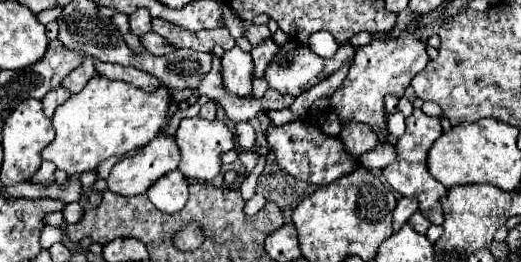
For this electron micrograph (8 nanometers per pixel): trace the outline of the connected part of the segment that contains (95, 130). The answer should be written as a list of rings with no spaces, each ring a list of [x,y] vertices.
[[[94,76],[82,92],[72,94],[52,116],[56,138],[42,150],[42,158],[56,164],[66,174],[82,174],[96,168],[110,156],[126,156],[128,152],[152,142],[168,120],[170,90],[160,86],[154,92],[138,90],[126,82],[114,82]]]

